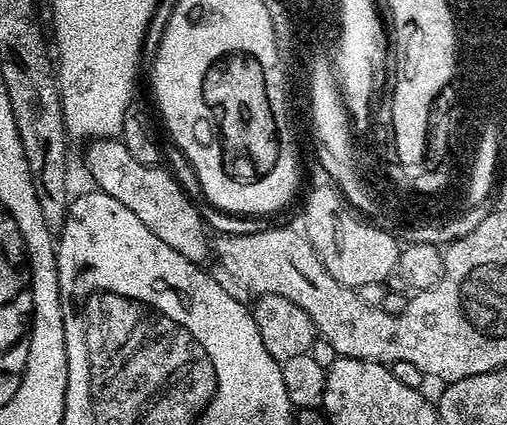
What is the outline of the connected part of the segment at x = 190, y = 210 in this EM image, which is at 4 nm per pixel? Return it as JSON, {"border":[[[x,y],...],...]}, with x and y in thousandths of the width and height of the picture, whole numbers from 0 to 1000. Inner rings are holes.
{"border":[[[191,325],[178,339],[183,341],[168,358],[168,386],[176,393],[185,428],[191,431],[185,435],[197,449],[219,456],[219,466],[227,466],[227,475],[243,475],[243,485],[250,485],[250,494],[258,494],[258,504],[266,504],[266,513],[274,513],[274,522],[282,522],[282,532],[290,532],[290,541],[298,541],[298,551],[306,551],[321,569],[329,569],[329,579],[337,579],[337,588],[361,598],[361,607],[369,607],[379,621],[394,624],[404,616],[396,612],[408,609],[410,602],[414,609],[416,565],[404,558],[408,529],[396,515],[391,482],[373,468],[339,402],[318,391],[282,388],[272,374],[258,367],[250,344],[231,325]]]}

